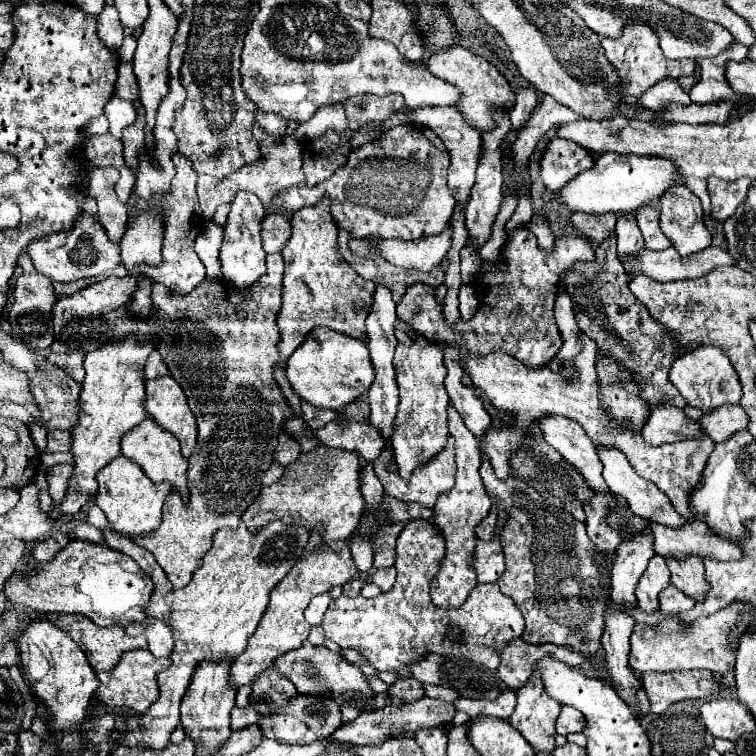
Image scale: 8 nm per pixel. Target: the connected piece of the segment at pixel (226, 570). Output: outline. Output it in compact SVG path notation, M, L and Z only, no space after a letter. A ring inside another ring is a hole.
M270 522L268 526L256 532L236 532L230 528L218 530L214 534L212 550L204 556L202 568L196 570L192 582L182 590L172 588L164 570L156 566L152 554L142 546L136 546L134 540L116 534L114 530L106 530L102 534L106 546L134 558L136 564L150 574L152 582L156 584L156 590L152 594L152 602L148 604L148 614L168 622L176 638L174 652L170 656L172 666L158 674L160 698L144 714L130 716L118 712L116 732L124 734L112 734L112 742L122 740L122 744L128 746L142 744L148 748L164 748L170 740L172 730L180 722L180 700L190 684L190 676L196 664L204 658L236 658L244 652L250 634L256 630L260 618L268 608L272 588L288 574L288 570L292 570L292 564L298 562L298 558L304 552L304 546L308 544L310 532L304 526L288 526L286 522Z

